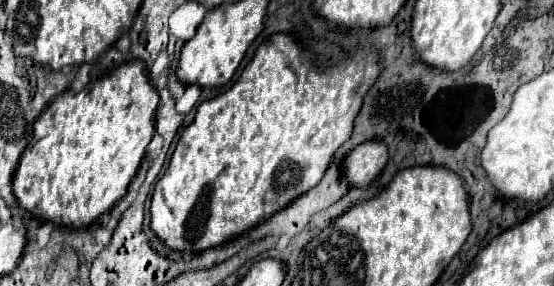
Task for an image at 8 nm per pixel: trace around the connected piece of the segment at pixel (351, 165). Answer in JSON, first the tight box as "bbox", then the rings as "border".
{"bbox":[344,140,388,186],"border":[[[370,140],[356,146],[344,160],[344,176],[350,186],[368,186],[386,166],[388,148],[380,140]]]}

